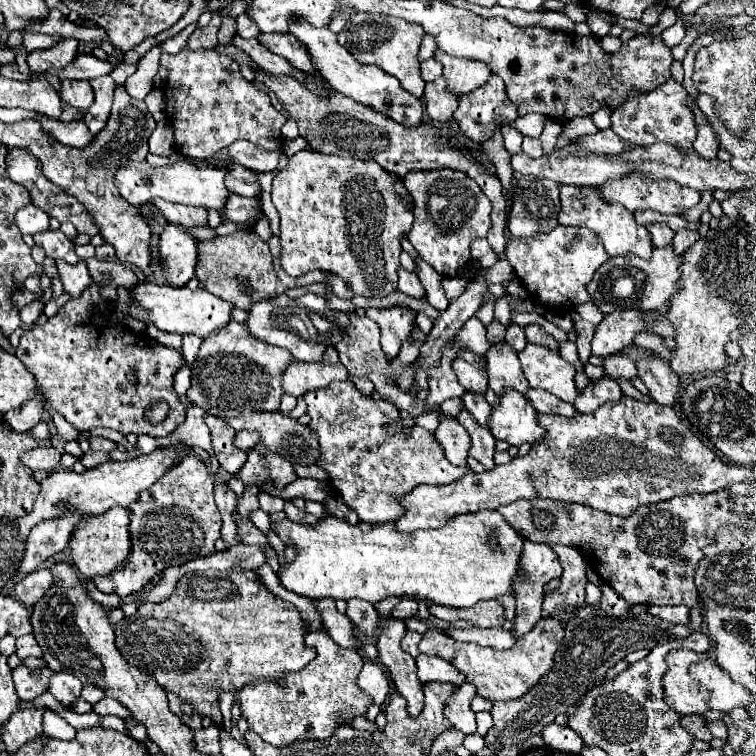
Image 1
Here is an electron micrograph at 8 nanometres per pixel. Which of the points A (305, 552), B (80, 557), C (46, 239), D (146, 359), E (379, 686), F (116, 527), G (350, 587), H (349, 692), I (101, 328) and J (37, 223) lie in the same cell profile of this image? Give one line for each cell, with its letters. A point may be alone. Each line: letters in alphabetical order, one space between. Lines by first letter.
A G
B F
C
D I
E
H
J

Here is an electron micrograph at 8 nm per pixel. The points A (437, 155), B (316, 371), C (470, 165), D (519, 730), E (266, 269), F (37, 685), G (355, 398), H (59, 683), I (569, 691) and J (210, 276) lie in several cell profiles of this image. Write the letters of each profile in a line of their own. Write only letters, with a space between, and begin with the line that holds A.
A C
B
D I
E J
F
G
H

